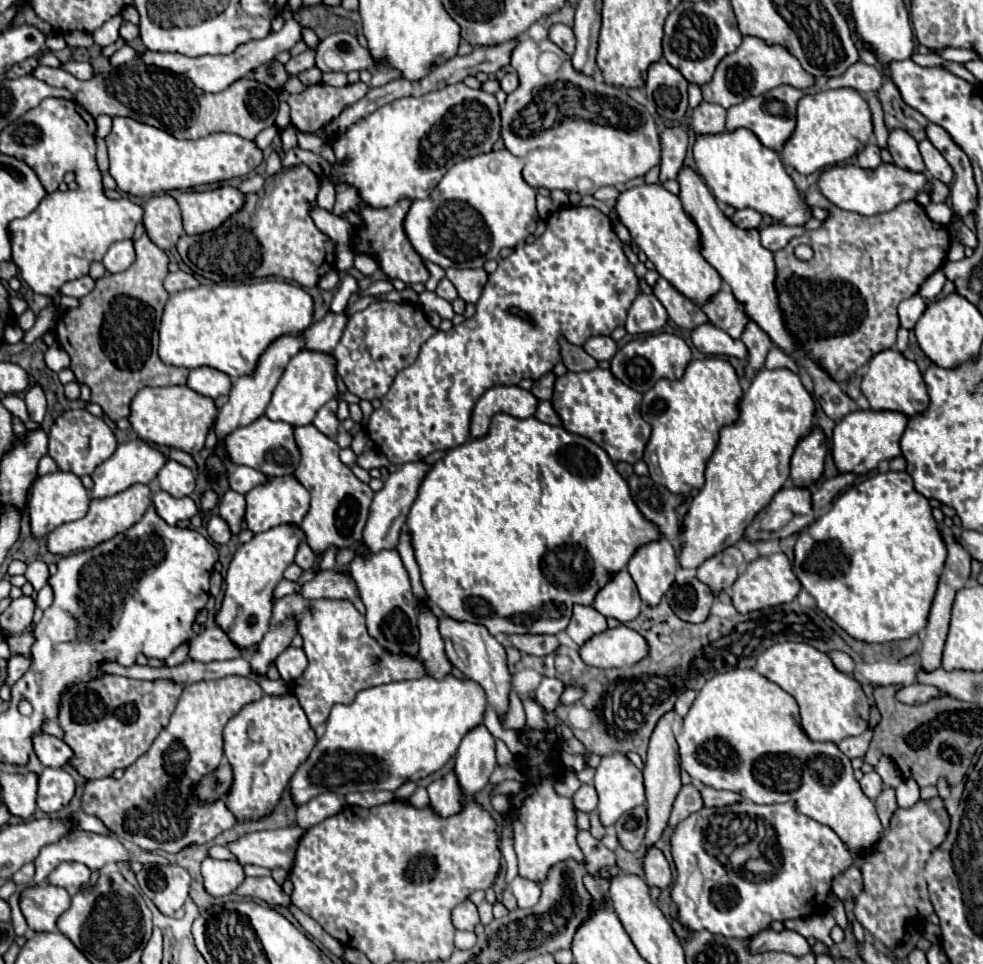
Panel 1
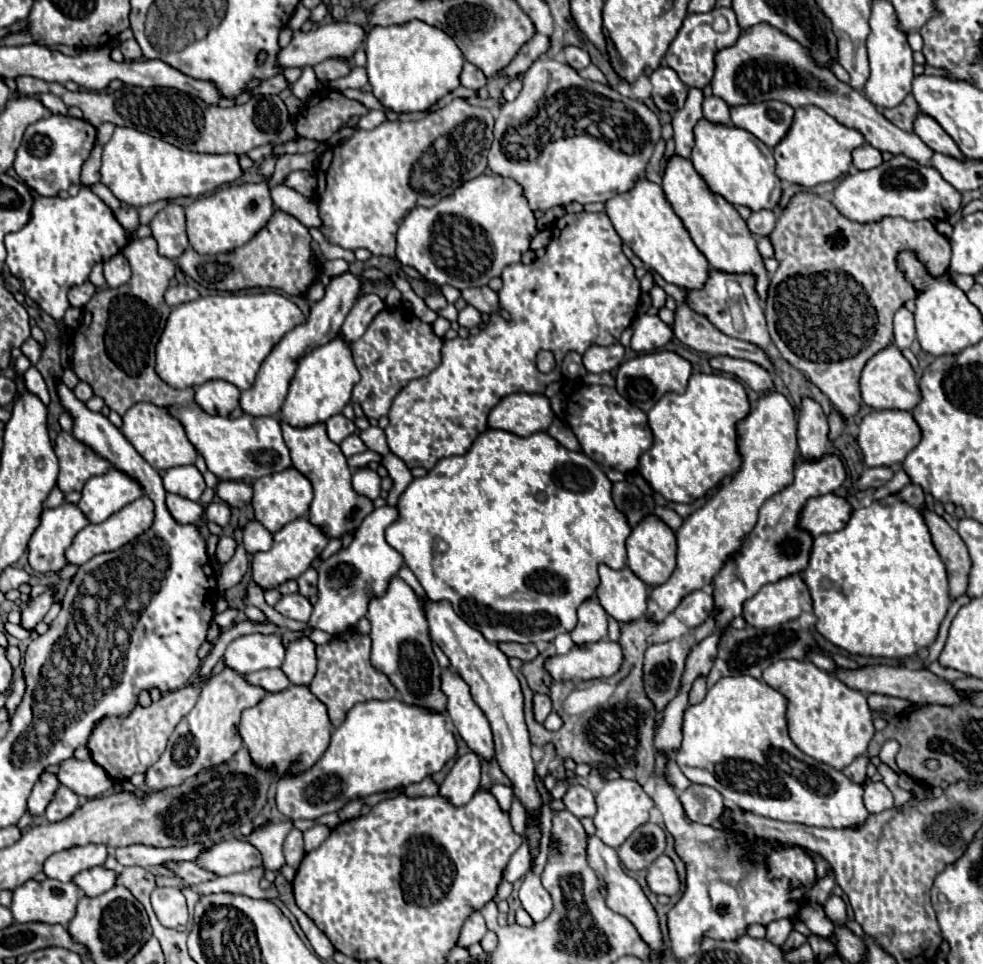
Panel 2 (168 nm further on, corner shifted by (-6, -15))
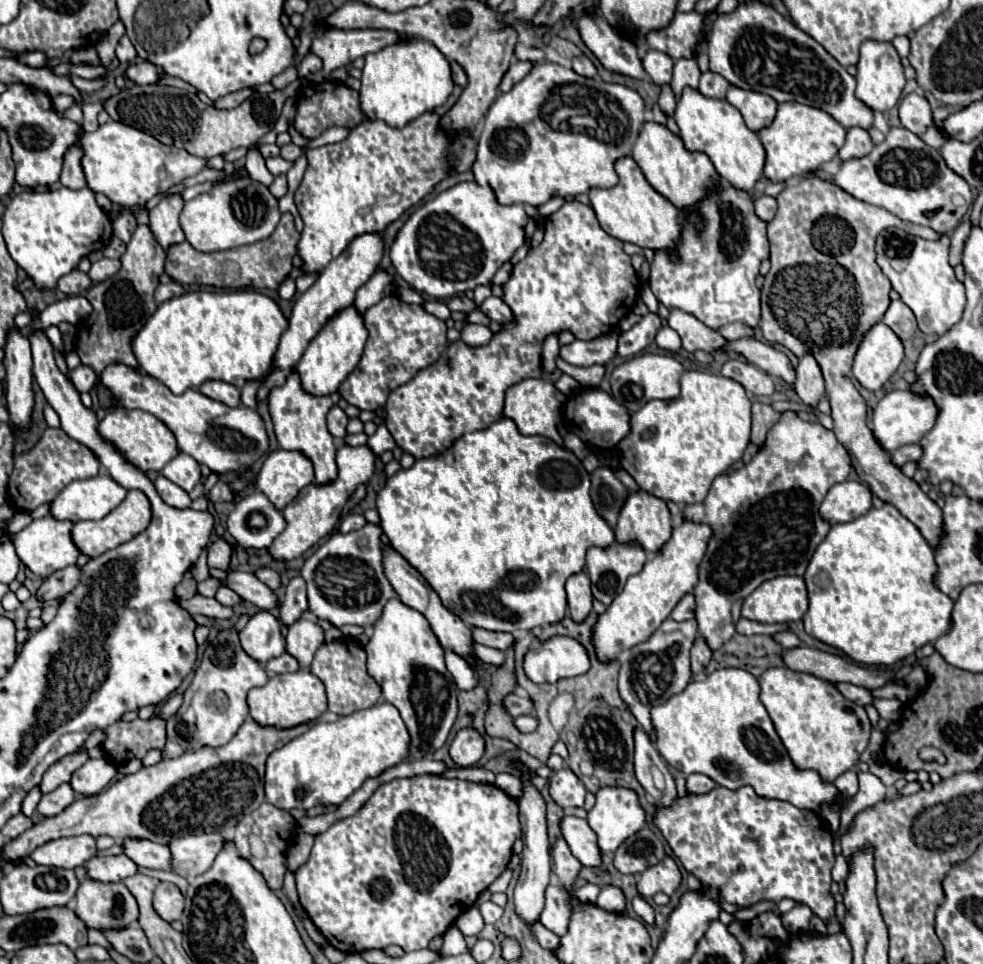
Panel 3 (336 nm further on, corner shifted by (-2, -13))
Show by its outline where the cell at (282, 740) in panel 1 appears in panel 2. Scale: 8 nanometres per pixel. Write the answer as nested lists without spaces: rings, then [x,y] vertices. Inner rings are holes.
[[[289,686],[279,694],[267,694],[255,708],[247,708],[239,724],[239,736],[251,762],[279,778],[285,774],[303,774],[323,756],[331,738],[331,722],[327,708],[311,696],[307,686]]]

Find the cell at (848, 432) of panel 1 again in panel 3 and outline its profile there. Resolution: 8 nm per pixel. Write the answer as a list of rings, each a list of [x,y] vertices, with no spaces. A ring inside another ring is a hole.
[[[891,390],[879,400],[877,408],[873,410],[873,434],[881,442],[881,446],[891,452],[899,446],[919,442],[923,434],[927,434],[933,428],[937,414],[939,408],[931,396],[917,394],[911,390]]]

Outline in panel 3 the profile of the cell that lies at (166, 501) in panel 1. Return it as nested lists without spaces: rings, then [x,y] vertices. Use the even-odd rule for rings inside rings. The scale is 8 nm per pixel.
[[[159,474],[153,484],[155,484],[159,496],[161,496],[169,506],[173,506],[173,508],[189,508],[189,506],[191,506],[189,494],[187,494],[183,488],[179,488],[175,482],[171,482],[169,478],[165,478],[163,474]]]

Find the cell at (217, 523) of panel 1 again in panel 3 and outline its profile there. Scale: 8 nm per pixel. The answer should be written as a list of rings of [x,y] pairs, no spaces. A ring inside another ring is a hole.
[[[217,538],[207,550],[209,568],[227,570],[229,568],[229,558],[231,558],[231,546],[223,538]]]

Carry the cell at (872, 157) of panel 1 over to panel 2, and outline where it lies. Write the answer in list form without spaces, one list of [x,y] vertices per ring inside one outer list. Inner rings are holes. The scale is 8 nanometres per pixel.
[[[863,144],[861,148],[853,152],[853,166],[857,170],[871,170],[871,168],[881,166],[881,162],[883,162],[881,152],[871,148],[871,144]]]

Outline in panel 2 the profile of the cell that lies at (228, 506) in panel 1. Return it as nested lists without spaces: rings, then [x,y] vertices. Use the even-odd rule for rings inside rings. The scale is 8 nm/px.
[[[235,528],[235,534],[233,538],[237,540],[237,550],[233,554],[233,558],[223,564],[223,574],[219,578],[219,588],[231,588],[235,584],[241,582],[241,578],[245,576],[245,572],[249,570],[249,560],[247,560],[247,552],[243,548],[243,530],[241,528]]]

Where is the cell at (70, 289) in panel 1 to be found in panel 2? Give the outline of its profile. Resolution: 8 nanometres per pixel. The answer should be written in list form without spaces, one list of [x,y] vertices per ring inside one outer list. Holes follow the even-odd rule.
[[[85,282],[81,286],[75,286],[69,292],[69,304],[75,306],[75,308],[85,308],[85,304],[93,298],[95,292],[97,292],[97,288],[91,282]]]

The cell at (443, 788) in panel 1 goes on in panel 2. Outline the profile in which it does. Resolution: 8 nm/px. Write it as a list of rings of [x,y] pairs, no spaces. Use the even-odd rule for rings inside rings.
[[[469,752],[455,762],[453,770],[439,786],[439,796],[449,800],[455,808],[465,806],[477,794],[479,778],[481,778],[481,762],[473,752]]]

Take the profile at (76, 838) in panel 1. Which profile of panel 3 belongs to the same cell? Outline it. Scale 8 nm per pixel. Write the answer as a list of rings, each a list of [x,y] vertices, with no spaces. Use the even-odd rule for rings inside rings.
[[[89,834],[71,836],[71,838],[57,838],[51,840],[31,852],[31,858],[43,866],[57,866],[57,868],[75,868],[85,864],[97,852],[95,838]]]

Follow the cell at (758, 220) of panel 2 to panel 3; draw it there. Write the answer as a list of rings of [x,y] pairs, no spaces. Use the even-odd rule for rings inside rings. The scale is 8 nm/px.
[[[761,196],[755,200],[755,212],[761,220],[769,222],[773,216],[775,216],[775,210],[777,210],[777,200],[771,198],[771,196]]]

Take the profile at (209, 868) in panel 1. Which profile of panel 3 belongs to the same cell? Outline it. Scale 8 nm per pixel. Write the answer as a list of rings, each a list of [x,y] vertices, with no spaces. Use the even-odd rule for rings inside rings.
[[[125,838],[123,854],[129,856],[137,866],[171,870],[171,852],[163,844],[155,844],[143,838]]]

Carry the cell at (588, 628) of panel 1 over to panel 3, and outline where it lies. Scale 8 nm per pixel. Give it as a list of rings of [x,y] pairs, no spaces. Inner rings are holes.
[[[581,570],[569,576],[565,582],[565,592],[567,592],[567,608],[569,608],[571,618],[575,622],[583,622],[585,616],[591,612],[591,602],[593,602],[587,572]]]

